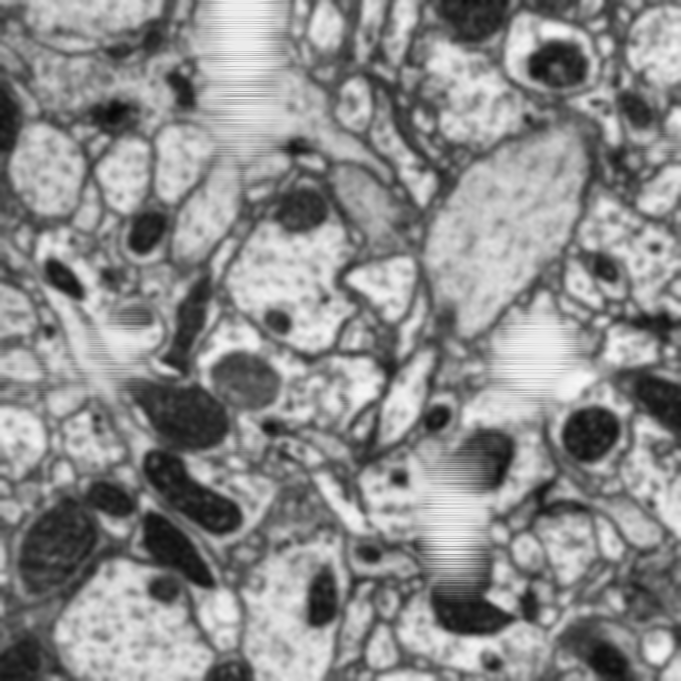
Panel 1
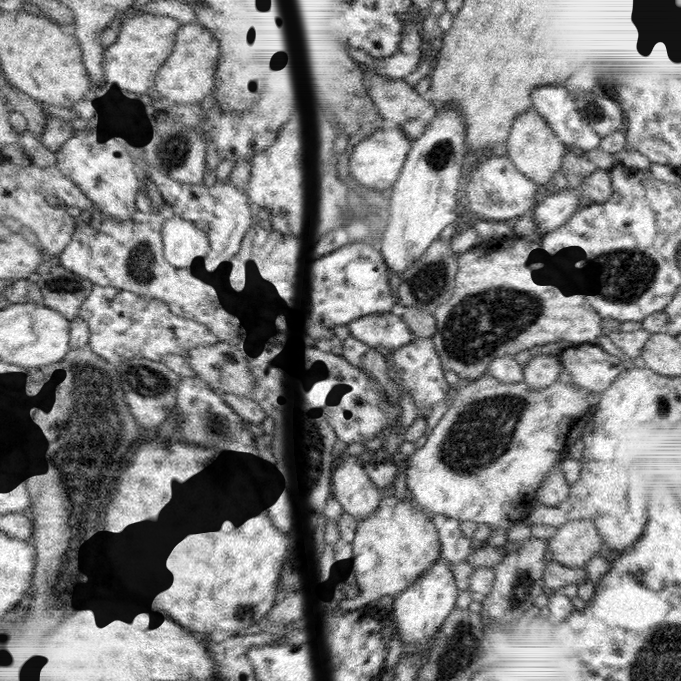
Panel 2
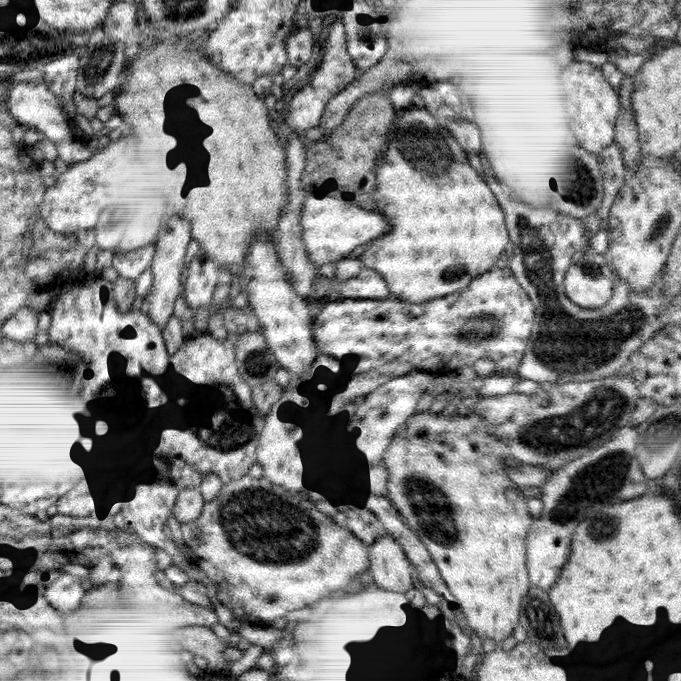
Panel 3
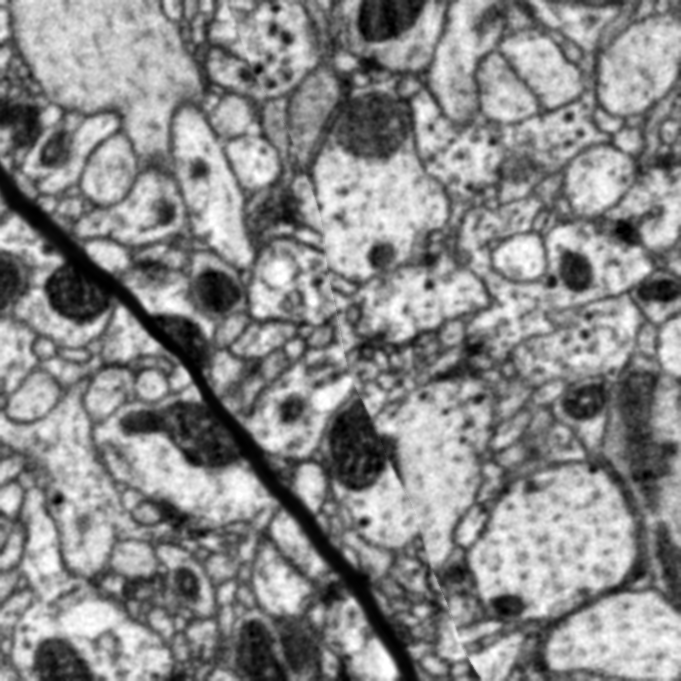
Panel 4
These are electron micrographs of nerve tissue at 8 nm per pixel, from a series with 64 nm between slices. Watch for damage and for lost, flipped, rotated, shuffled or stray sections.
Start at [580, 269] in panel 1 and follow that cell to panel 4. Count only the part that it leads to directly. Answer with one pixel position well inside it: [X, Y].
[94, 128]

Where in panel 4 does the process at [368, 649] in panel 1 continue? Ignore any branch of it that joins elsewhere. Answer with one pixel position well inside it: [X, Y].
[307, 490]

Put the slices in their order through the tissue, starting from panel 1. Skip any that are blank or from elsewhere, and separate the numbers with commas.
1, 3, 2, 4

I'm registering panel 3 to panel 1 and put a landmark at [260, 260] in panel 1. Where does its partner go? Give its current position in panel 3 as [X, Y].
[474, 209]

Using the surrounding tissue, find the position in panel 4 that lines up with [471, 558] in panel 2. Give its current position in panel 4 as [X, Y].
[236, 564]

